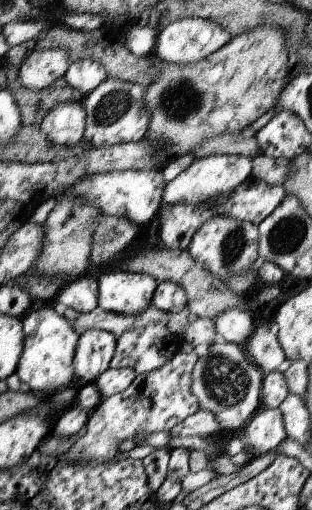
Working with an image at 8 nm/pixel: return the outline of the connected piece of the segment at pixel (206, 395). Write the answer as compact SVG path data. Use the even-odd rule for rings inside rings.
M219 340L209 349L200 352L199 361L193 367L191 391L199 399L201 410L209 410L222 424L222 429L243 431L249 418L261 404L261 388L264 374L251 362L244 348L235 343Z

